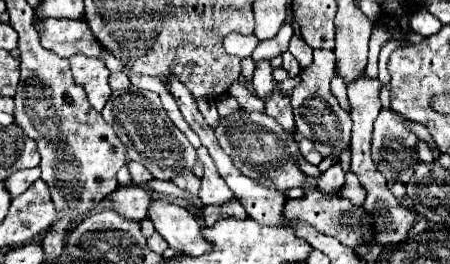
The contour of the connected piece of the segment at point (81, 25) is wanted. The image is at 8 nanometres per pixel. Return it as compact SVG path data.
M46 18L40 24L38 32L40 32L42 46L56 52L60 58L84 54L84 56L94 56L94 58L104 60L110 72L124 70L124 64L100 46L100 42L94 38L86 20Z

